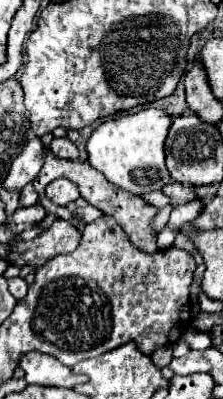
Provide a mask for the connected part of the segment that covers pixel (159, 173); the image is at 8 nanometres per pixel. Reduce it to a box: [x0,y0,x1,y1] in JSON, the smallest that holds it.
[87,108,171,194]

